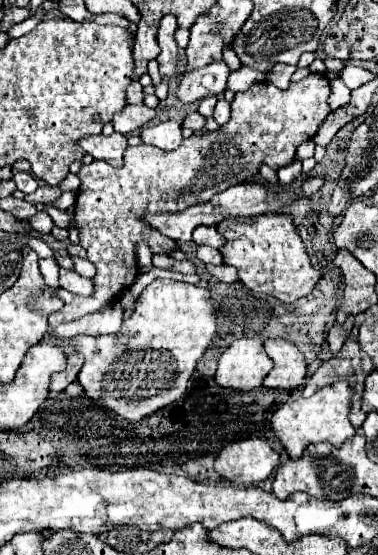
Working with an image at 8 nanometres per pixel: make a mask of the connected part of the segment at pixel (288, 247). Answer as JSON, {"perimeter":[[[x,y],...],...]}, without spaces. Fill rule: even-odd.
{"perimeter":[[[262,214],[260,218],[252,220],[222,220],[216,230],[226,238],[226,244],[220,248],[224,264],[238,270],[238,280],[248,290],[270,294],[284,304],[292,304],[308,296],[318,284],[320,274],[314,270],[290,216]]]}

